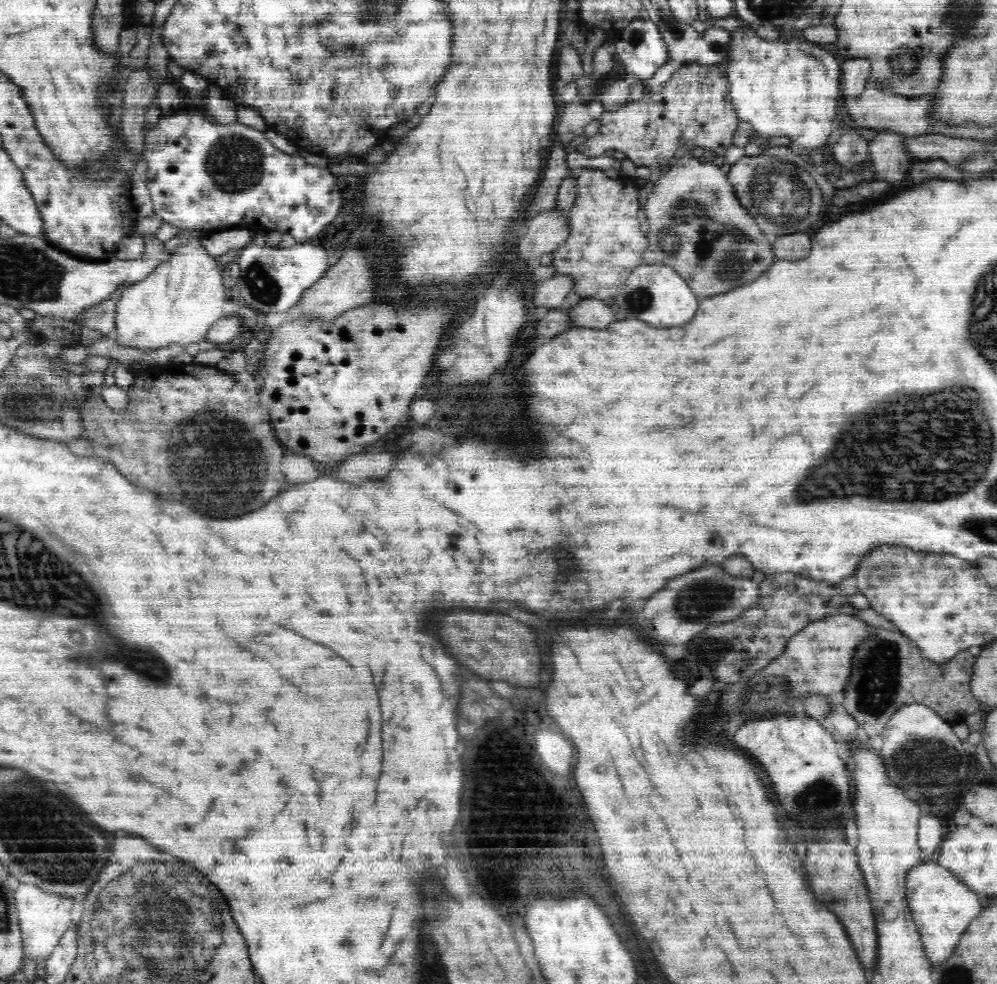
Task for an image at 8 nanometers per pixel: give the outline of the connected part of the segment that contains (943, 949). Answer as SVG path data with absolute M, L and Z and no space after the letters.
M936 860L913 866L907 874L907 903L928 960L935 966L948 958L970 922L980 914L980 898Z

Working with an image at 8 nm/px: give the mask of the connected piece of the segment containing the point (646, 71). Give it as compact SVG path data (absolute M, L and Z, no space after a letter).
M645 16L633 19L613 42L615 58L632 80L652 78L659 66L667 62L667 43L656 23Z

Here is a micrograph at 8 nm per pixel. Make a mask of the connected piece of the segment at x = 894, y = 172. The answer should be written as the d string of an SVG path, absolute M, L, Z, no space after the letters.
M880 131L869 142L869 159L875 168L875 180L895 185L908 174L912 167L912 156L903 145L907 136L892 131Z

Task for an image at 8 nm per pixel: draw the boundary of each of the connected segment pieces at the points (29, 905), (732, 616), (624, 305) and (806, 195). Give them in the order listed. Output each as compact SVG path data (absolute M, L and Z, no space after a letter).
M22 882L18 885L15 890L15 907L23 937L23 966L32 962L38 965L52 954L63 934L72 926L70 914L73 906L74 898L67 898L67 895L52 894L35 883Z
M720 566L700 568L692 574L684 574L684 578L672 578L664 590L652 594L638 626L642 626L642 630L660 644L688 644L708 626L720 626L740 618L753 606L758 595L759 585L752 579L732 576Z
M643 262L632 269L615 296L620 318L638 318L650 326L680 326L690 322L698 310L698 298L679 272L664 263Z
M744 155L735 164L729 167L728 182L735 190L735 195L739 198L740 204L751 214L759 224L759 229L764 235L773 239L783 235L805 232L811 228L818 218L821 218L825 208L822 205L822 191L816 181L804 169L799 168L792 162L767 157L764 155L746 156Z

